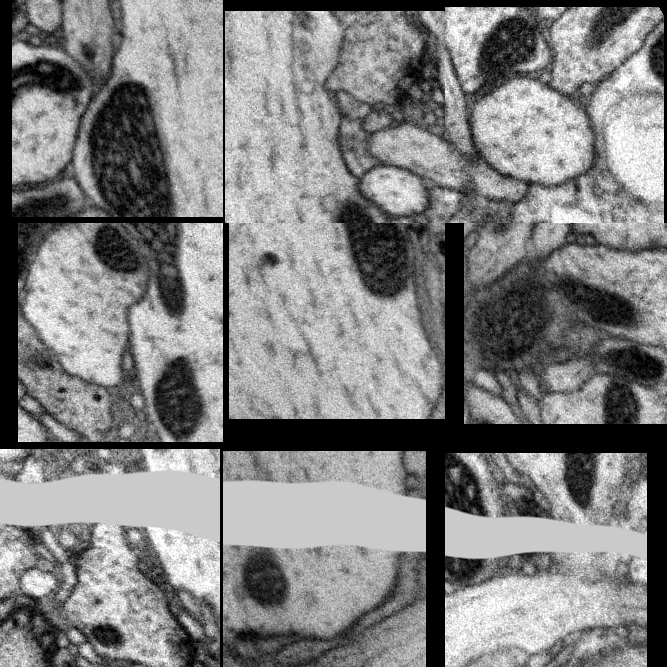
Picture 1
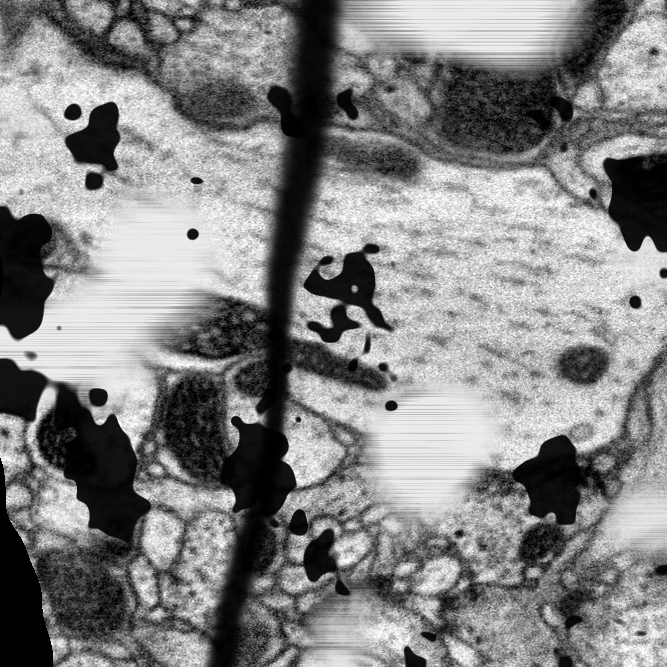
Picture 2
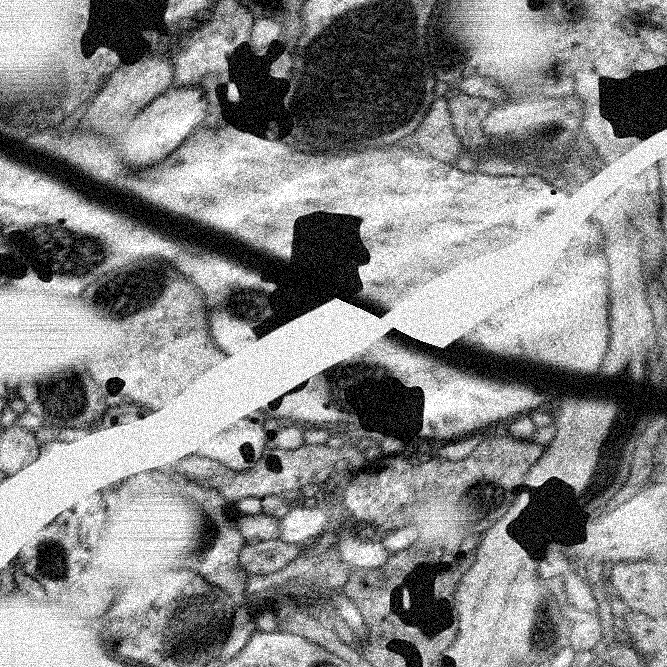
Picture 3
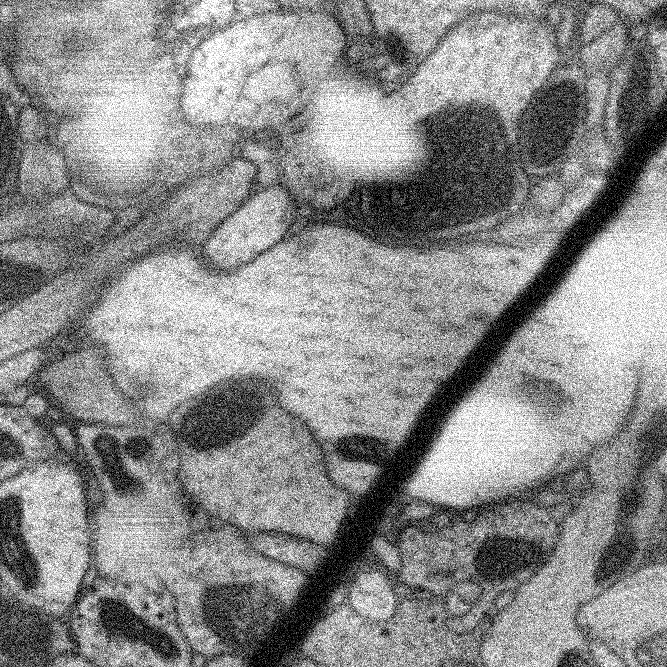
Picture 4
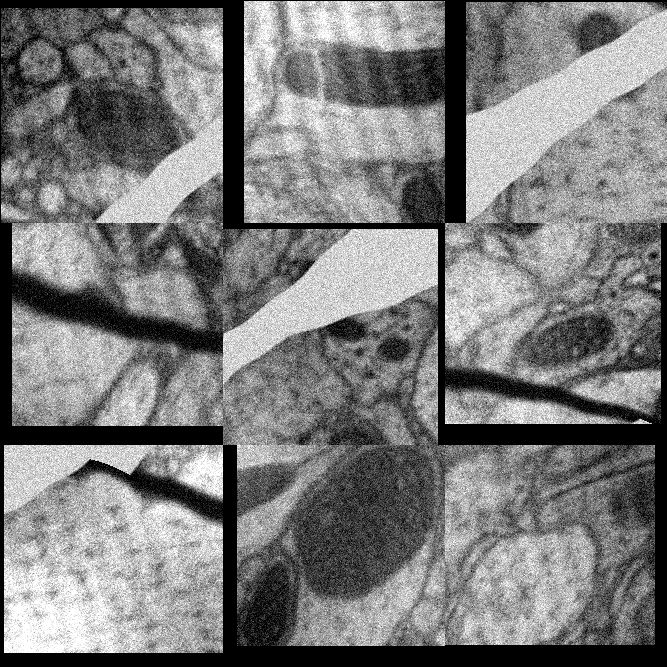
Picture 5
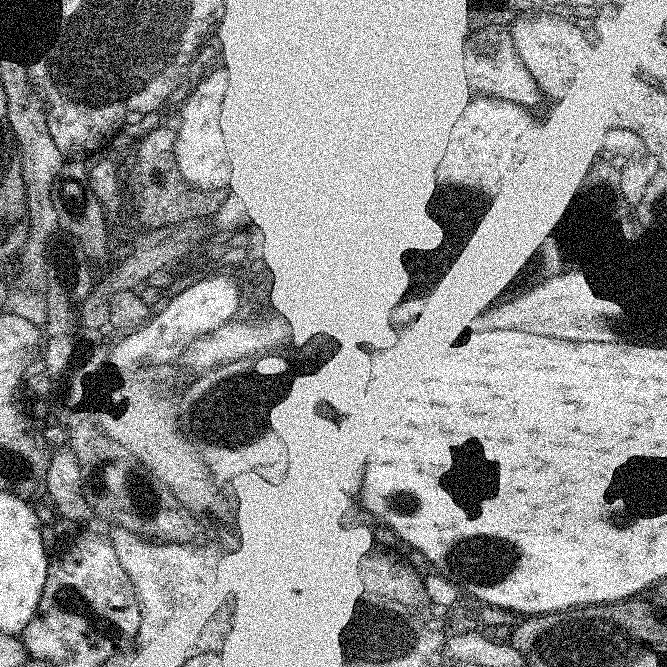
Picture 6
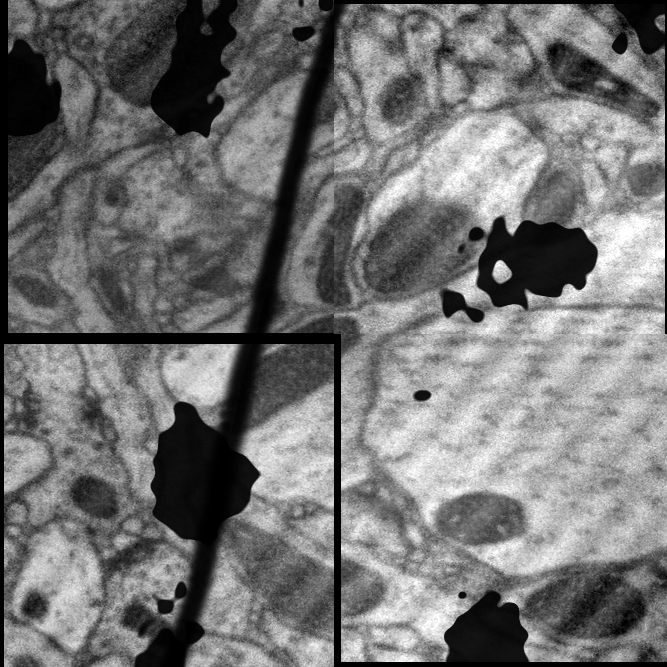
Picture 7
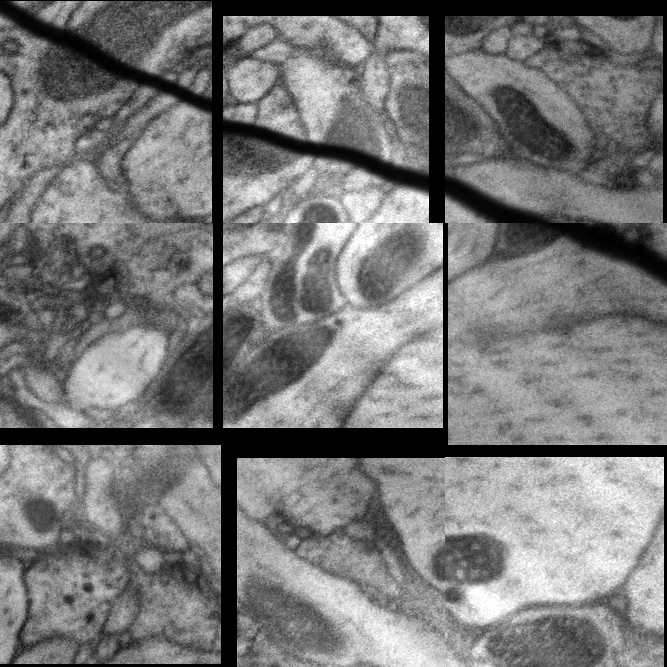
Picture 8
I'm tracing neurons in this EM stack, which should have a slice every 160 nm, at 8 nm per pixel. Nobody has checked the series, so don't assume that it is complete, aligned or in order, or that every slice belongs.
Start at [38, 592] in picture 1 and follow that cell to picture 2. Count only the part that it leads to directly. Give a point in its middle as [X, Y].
[437, 576]

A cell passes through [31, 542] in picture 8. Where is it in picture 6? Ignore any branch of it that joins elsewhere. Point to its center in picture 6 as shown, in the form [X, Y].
[1, 450]

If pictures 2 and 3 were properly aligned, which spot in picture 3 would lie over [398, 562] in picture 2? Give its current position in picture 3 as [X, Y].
[333, 542]

